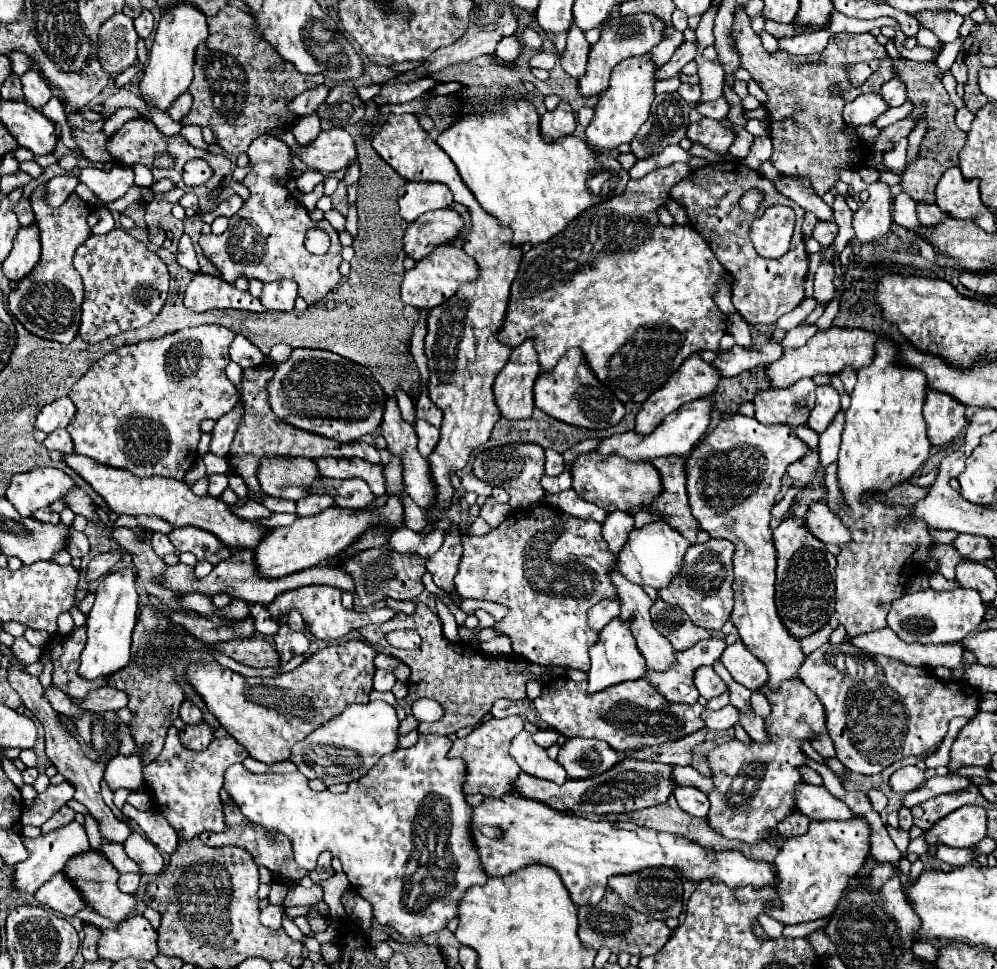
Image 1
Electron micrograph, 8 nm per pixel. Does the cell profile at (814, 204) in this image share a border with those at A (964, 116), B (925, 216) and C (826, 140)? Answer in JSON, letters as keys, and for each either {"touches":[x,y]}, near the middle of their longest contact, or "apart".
{"A":"apart","B":"apart","C":{"touches":[808,181]}}

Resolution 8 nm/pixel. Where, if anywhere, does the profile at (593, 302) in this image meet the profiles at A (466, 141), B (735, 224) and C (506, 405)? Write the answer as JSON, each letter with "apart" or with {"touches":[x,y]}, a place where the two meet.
{"A":{"touches":[580,215]},"B":{"touches":[708,245]},"C":{"touches":[534,347]}}

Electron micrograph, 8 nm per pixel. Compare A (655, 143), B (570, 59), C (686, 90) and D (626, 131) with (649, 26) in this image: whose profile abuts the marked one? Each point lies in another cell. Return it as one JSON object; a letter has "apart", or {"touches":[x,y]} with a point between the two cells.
{"A":"apart","B":{"touches":[587,62]},"C":"apart","D":{"touches":[616,66]}}

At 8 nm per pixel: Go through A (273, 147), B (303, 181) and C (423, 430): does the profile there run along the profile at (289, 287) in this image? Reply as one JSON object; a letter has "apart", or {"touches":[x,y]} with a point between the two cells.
{"A":{"touches":[288,279]},"B":"apart","C":"apart"}

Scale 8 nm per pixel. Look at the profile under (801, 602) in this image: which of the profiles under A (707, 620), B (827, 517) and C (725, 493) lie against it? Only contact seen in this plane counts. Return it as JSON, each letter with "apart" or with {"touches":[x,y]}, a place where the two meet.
{"A":"apart","B":{"touches":[812,532]},"C":{"touches":[775,589]}}

